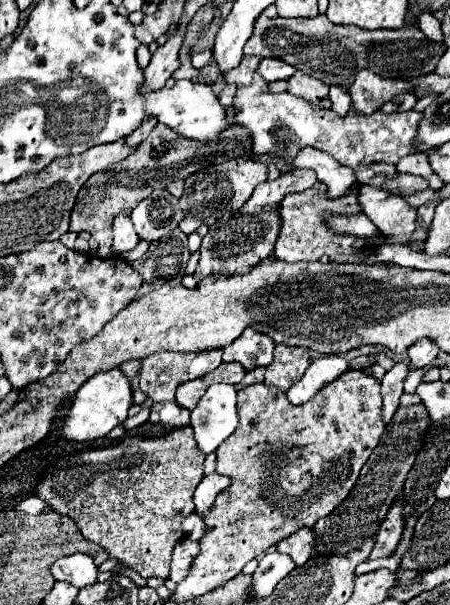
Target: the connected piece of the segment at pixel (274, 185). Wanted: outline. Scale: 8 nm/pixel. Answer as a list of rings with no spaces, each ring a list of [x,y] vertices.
[[[294,170],[286,172],[276,180],[266,180],[254,188],[254,194],[250,196],[248,204],[240,208],[240,212],[232,212],[224,218],[220,218],[216,224],[208,228],[208,234],[202,240],[200,248],[200,260],[196,268],[196,278],[206,278],[210,274],[236,274],[246,272],[248,268],[256,266],[262,258],[272,256],[274,244],[280,230],[280,202],[286,194],[300,192],[310,188],[316,182],[316,172],[312,170]]]

